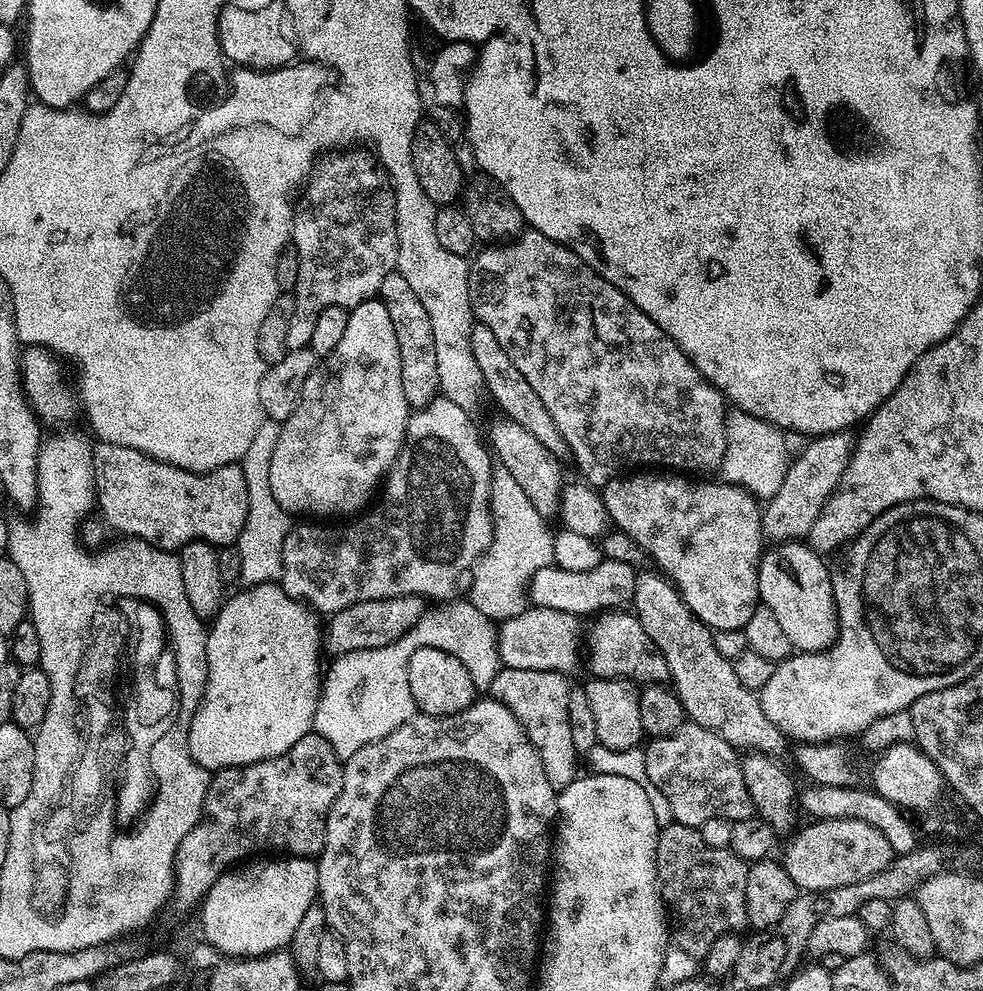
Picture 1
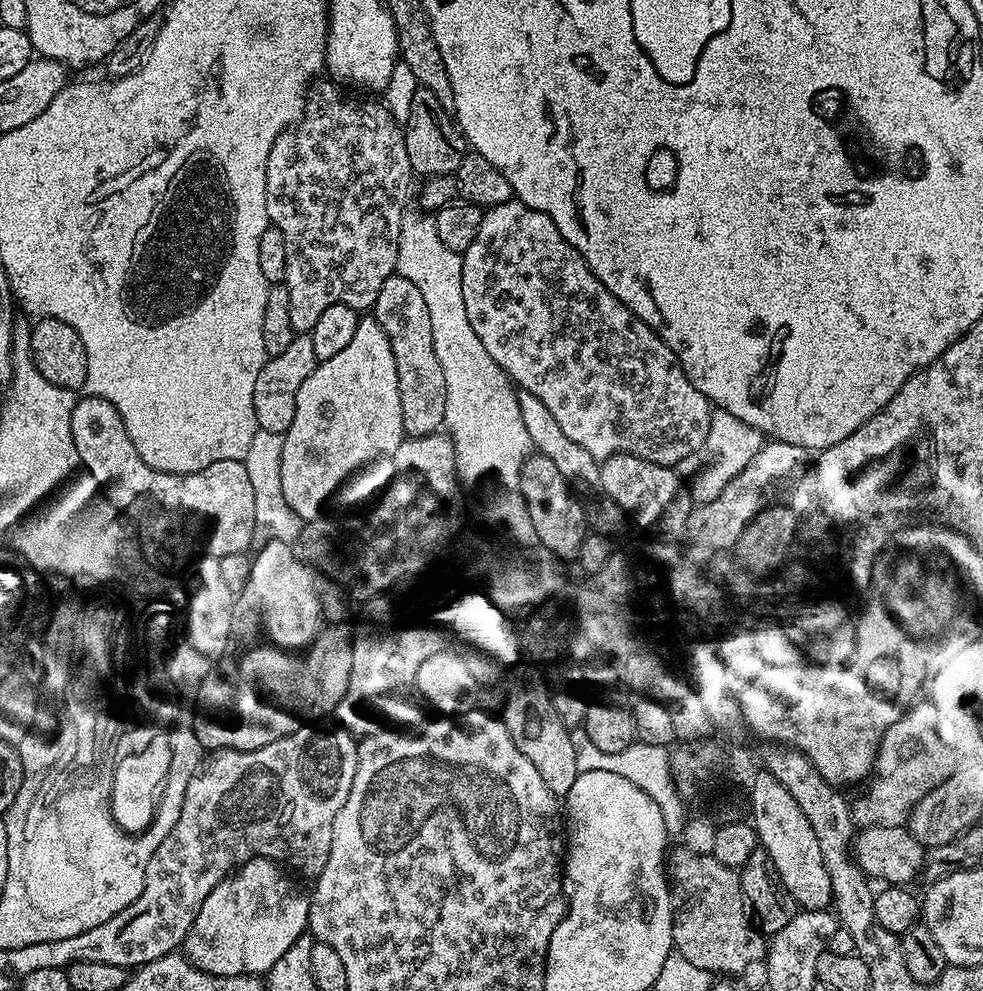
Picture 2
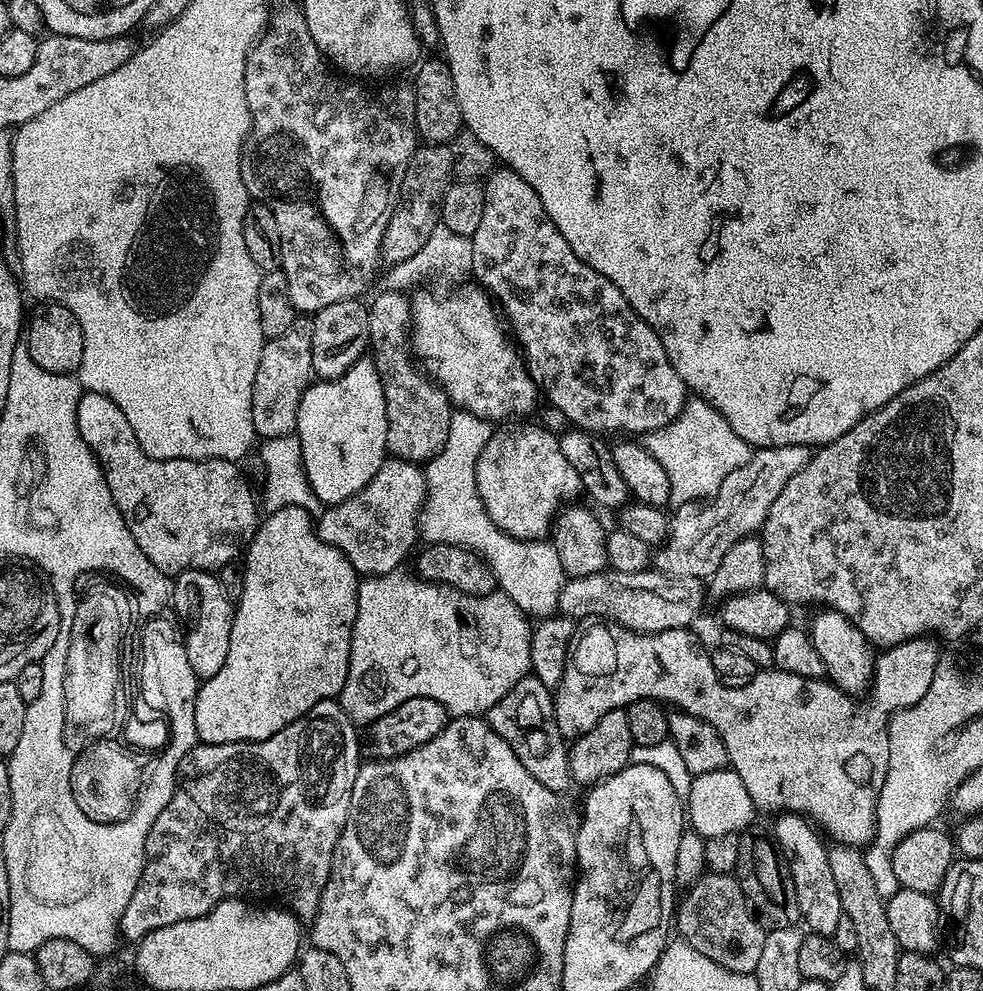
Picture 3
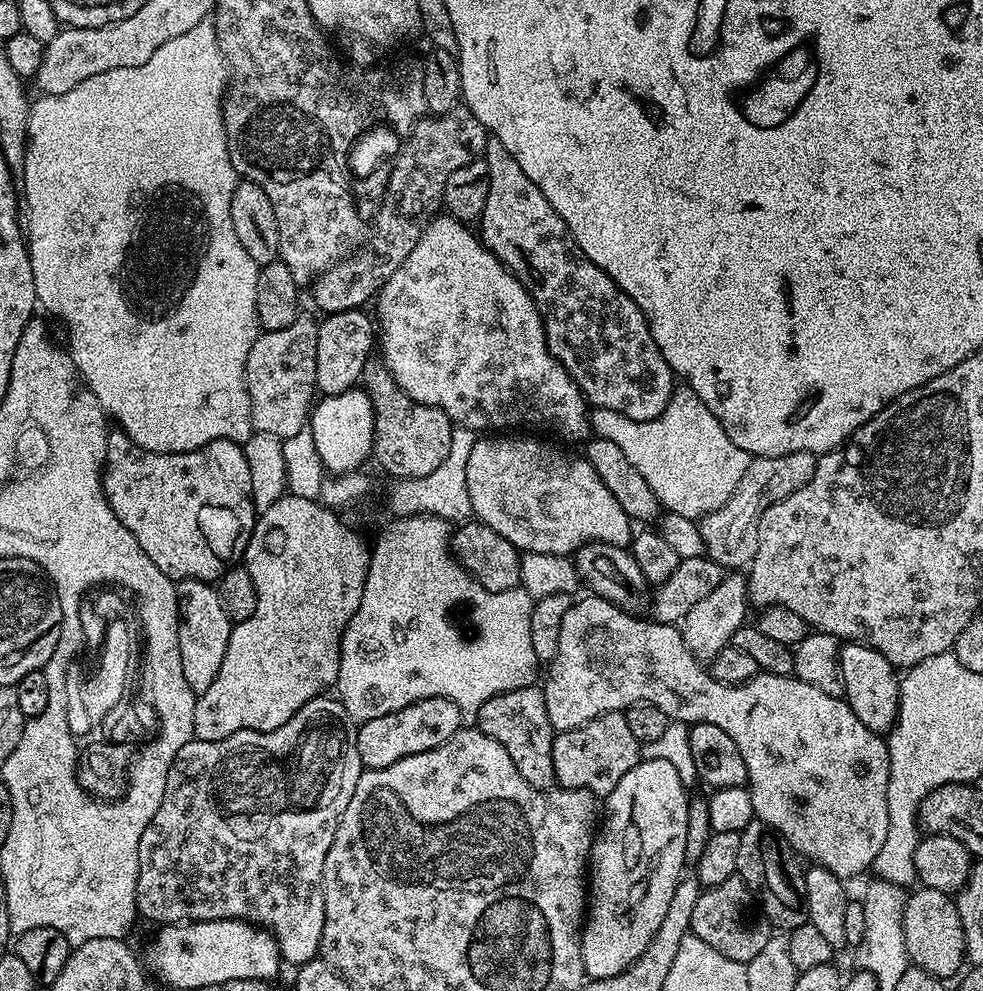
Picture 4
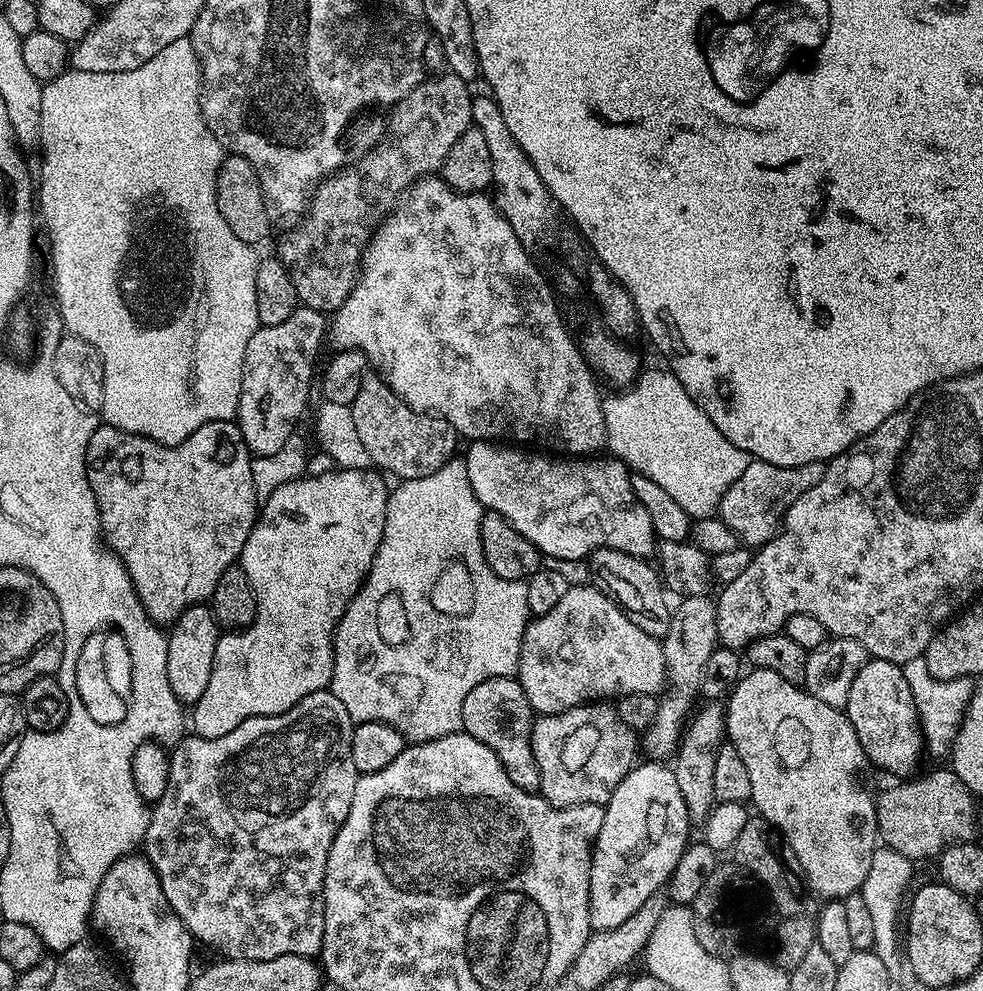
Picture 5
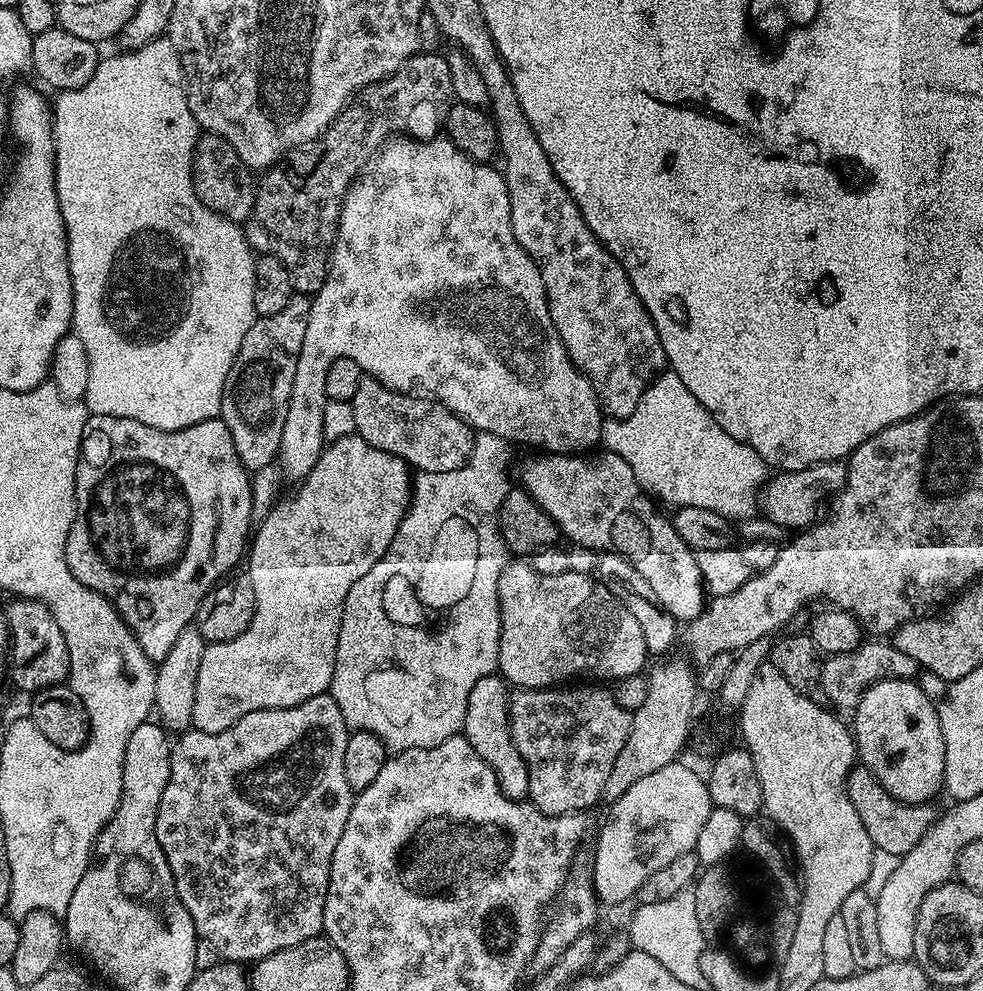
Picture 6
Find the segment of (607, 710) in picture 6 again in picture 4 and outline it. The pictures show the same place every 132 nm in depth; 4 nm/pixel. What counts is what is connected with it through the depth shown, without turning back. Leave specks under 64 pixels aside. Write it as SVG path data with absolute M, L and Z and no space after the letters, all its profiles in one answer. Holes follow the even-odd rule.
M607 712L588 720L574 730L557 732L552 738L554 774L560 788L585 788L597 798L607 798L630 774L634 765L642 759L642 745L634 738L623 712Z

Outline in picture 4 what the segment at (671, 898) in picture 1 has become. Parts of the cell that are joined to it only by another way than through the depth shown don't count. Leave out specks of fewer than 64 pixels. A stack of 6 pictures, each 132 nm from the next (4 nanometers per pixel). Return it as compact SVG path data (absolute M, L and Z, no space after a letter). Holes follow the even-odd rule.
M739 874L726 878L726 882L718 886L704 888L698 902L694 902L691 935L702 938L706 946L714 946L718 954L726 954L726 958L734 958L734 962L747 966L754 954L766 946L770 935L769 925L763 919L755 920L752 917L748 899L750 900L748 887Z

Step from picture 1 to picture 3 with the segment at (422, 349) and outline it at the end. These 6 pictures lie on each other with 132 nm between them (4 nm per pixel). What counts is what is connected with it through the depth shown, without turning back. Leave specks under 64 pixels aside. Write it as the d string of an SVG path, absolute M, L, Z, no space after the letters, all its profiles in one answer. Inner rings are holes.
M384 290L380 292L368 304L368 317L370 318L370 345L371 359L376 362L376 369L382 378L382 390L386 394L386 418L388 429L386 430L386 442L388 451L395 459L409 460L411 464L423 465L433 460L446 446L446 438L450 434L450 418L454 411L454 405L444 393L443 388L427 371L420 372L421 365L414 355L414 343L412 332L414 329L414 304L407 300L400 290Z

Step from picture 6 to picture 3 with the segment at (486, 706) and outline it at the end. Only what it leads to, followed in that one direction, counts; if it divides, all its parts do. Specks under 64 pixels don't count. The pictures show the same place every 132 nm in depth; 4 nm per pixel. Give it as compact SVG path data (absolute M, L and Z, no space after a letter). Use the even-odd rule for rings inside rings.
M534 675L523 676L519 682L493 706L486 714L488 725L518 754L518 762L546 786L551 792L567 793L574 781L570 762L568 761L569 745L558 730L556 721L556 705L553 693Z

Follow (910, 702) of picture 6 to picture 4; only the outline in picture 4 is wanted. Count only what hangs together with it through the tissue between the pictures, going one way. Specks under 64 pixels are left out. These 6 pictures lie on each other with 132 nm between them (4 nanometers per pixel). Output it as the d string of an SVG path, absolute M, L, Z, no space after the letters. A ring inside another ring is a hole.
M848 642L840 649L840 677L844 683L843 699L858 714L858 722L872 732L887 733L896 722L900 709L900 681L897 669L878 650L859 642Z

